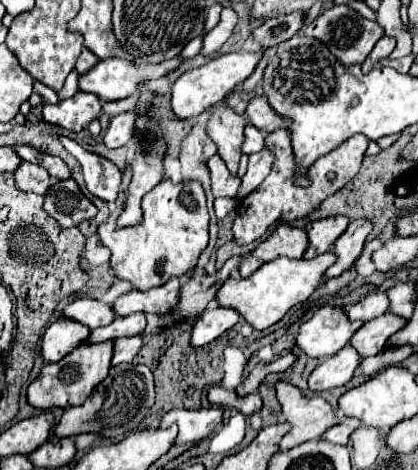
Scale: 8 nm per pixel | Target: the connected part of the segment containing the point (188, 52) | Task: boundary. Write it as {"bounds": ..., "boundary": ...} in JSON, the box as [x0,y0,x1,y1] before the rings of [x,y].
{"bounds":[181,35,203,59],"boundary":[[[203,35],[201,37],[195,37],[191,43],[187,43],[187,47],[183,47],[183,51],[181,51],[181,59],[193,59],[197,53],[199,53],[199,49],[201,49],[201,43],[203,43]]]}

